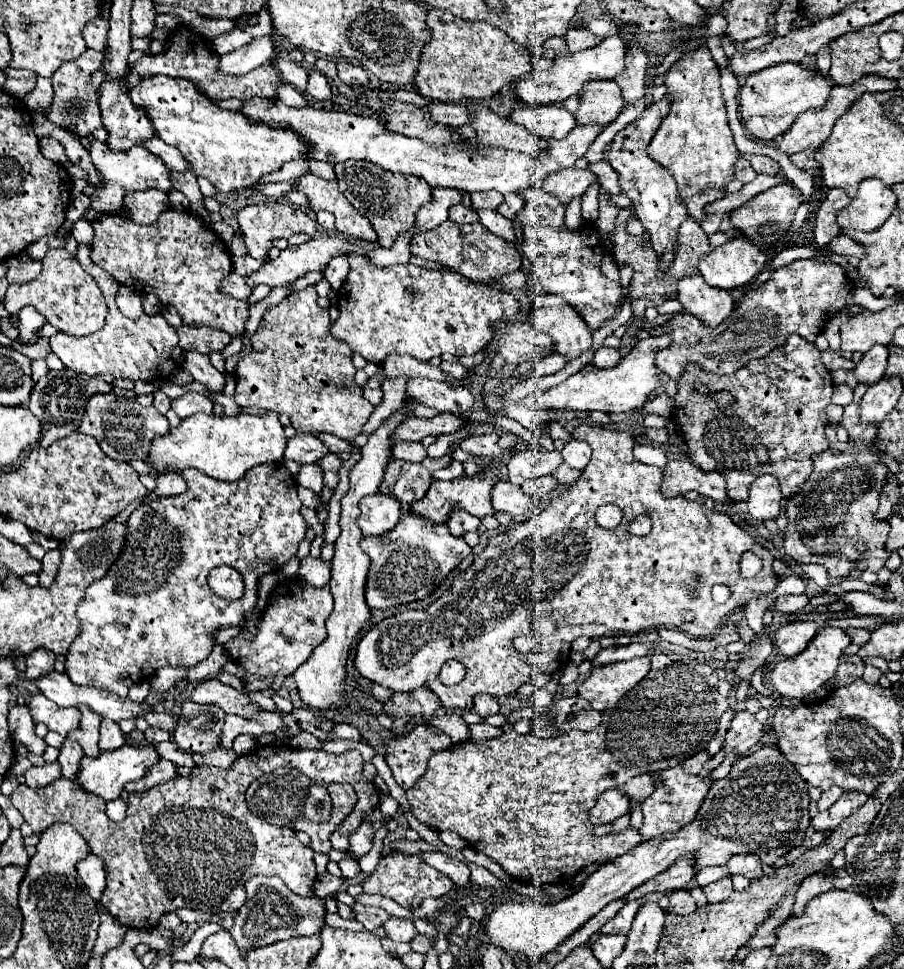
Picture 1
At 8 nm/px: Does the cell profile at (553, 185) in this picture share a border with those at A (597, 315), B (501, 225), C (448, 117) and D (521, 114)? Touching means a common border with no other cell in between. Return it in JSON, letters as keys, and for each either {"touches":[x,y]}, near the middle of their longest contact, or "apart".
{"A":{"touches":[552,194]},"B":"apart","C":"apart","D":"apart"}

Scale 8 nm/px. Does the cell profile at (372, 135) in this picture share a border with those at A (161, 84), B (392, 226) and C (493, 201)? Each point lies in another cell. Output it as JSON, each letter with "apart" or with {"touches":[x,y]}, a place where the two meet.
{"A":{"touches":[300,137]},"B":{"touches":[386,169]},"C":{"touches":[488,190]}}

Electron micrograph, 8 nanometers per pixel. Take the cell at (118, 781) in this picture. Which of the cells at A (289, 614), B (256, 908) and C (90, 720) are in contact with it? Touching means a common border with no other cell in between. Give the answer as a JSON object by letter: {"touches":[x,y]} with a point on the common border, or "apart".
{"A":"apart","B":"apart","C":{"touches":[93,757]}}

